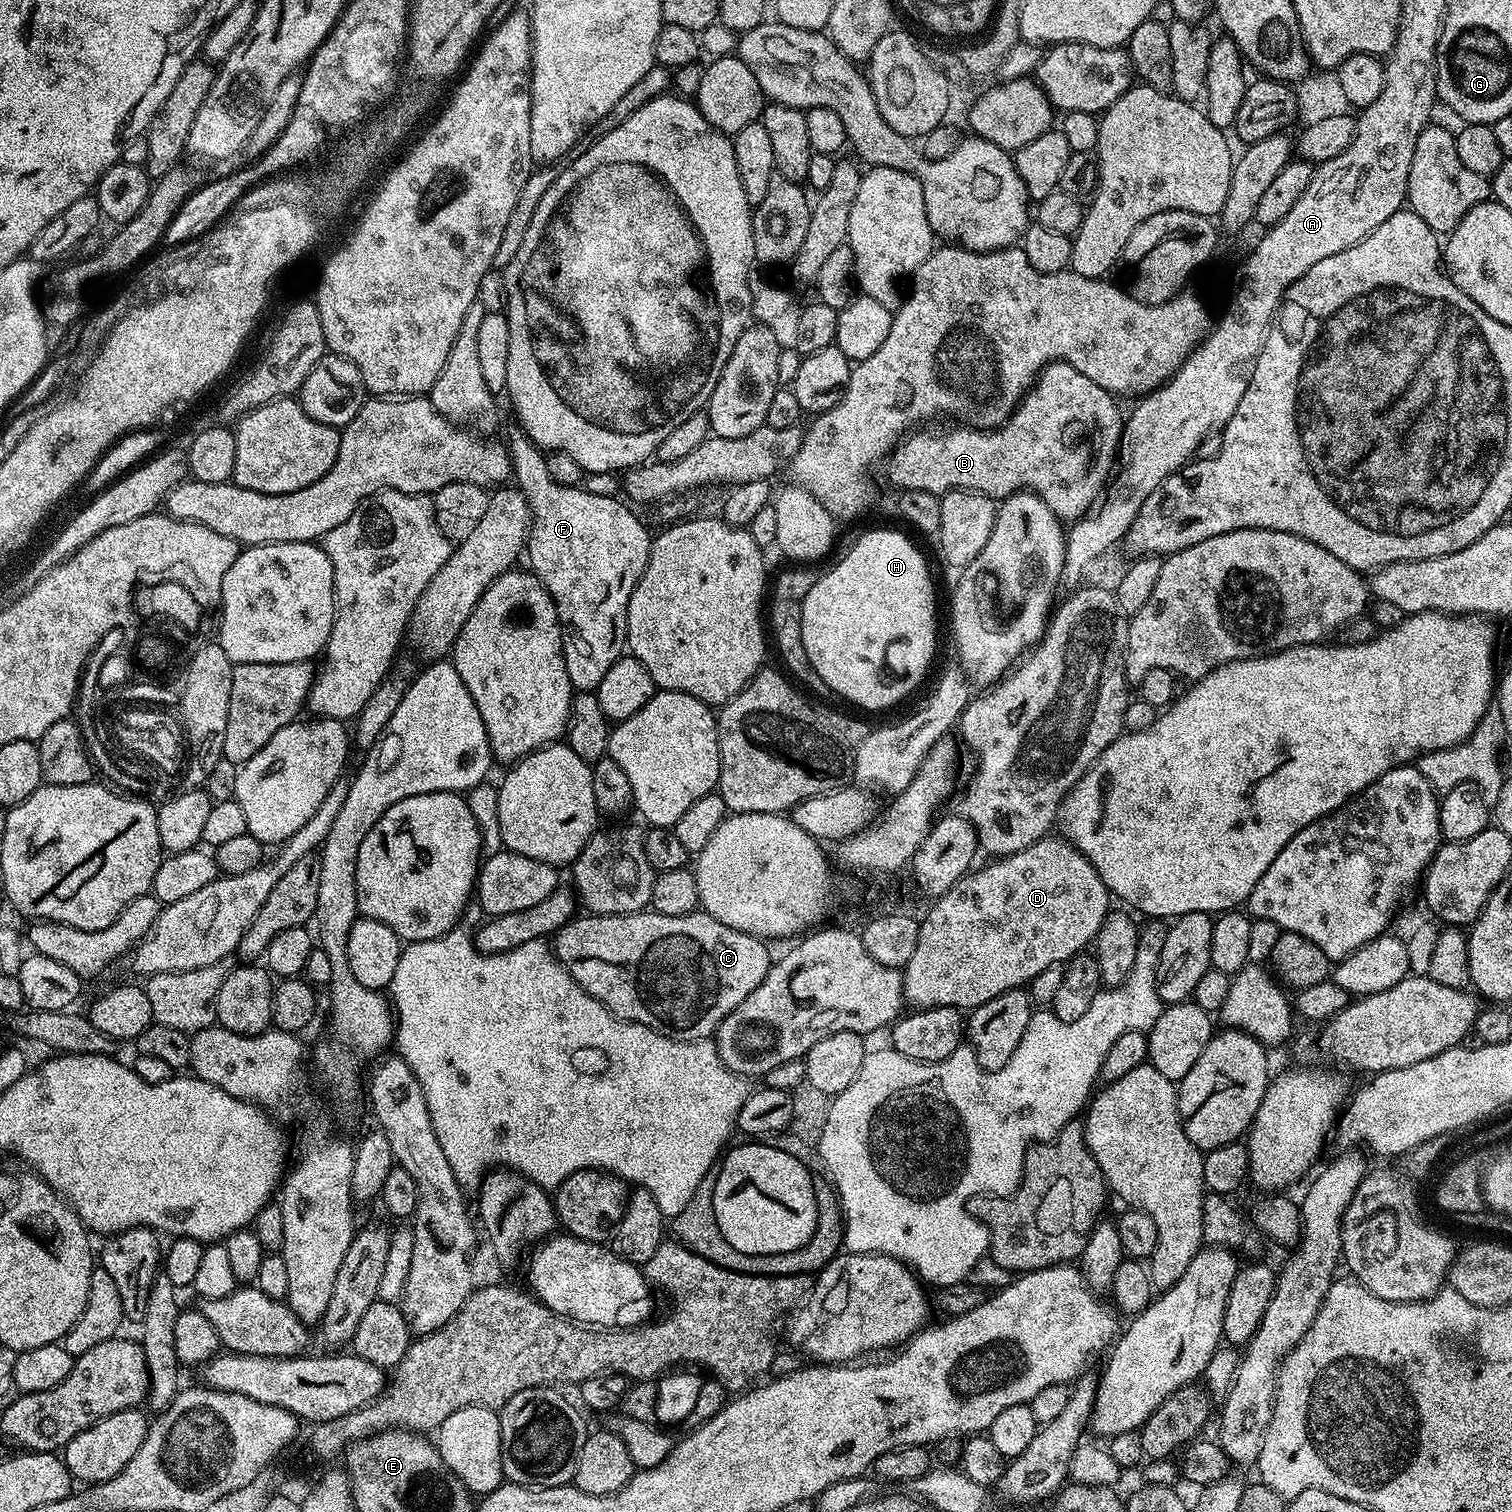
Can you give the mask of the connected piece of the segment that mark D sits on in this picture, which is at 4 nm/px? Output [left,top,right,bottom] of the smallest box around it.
[902,834,1110,1010]

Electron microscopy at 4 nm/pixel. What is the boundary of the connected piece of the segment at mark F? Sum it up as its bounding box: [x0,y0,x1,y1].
[506,422,653,692]

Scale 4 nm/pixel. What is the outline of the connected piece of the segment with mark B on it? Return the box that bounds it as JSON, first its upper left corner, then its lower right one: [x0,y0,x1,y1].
[887,360,1126,522]

